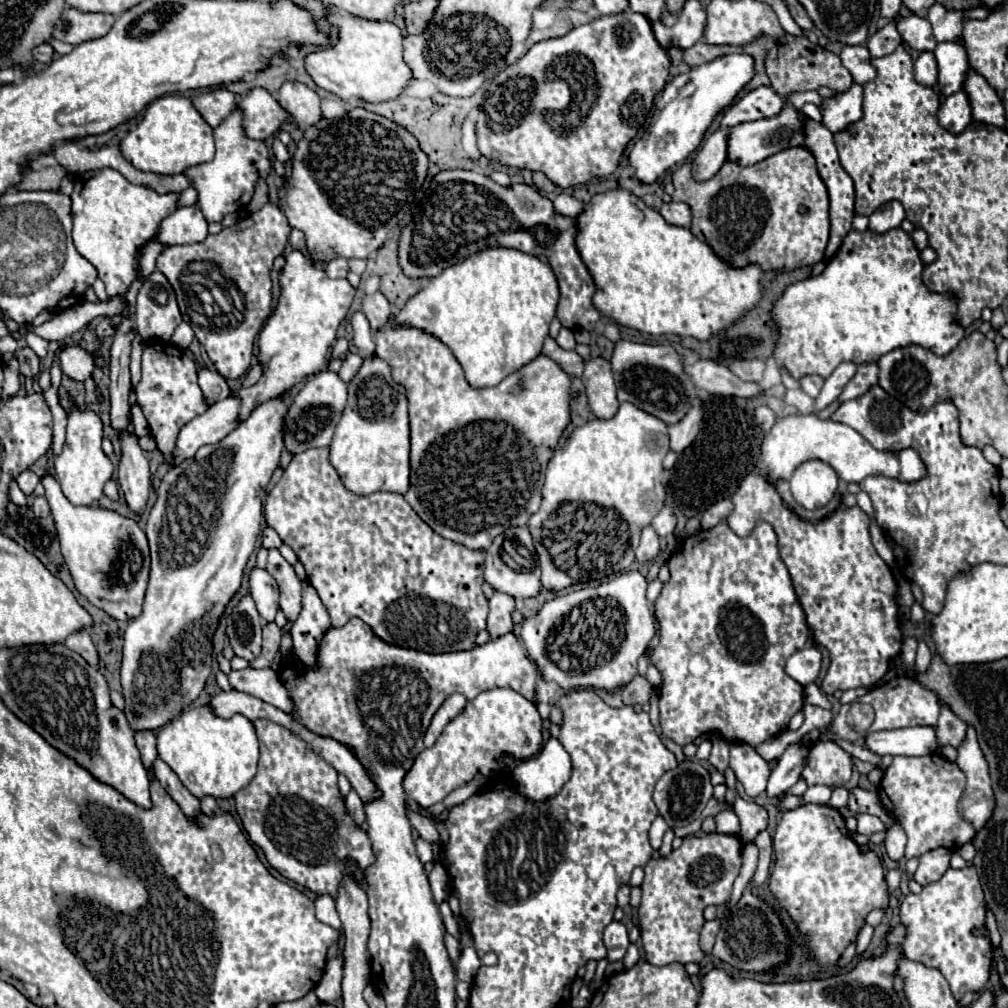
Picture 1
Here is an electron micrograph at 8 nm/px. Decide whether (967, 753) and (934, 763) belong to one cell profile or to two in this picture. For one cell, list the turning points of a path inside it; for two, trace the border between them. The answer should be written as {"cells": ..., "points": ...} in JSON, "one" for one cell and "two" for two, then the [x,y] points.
{"cells":"two","points":[[955,762],[967,778],[966,787],[959,803],[959,811],[966,820],[972,822],[977,831]]}

